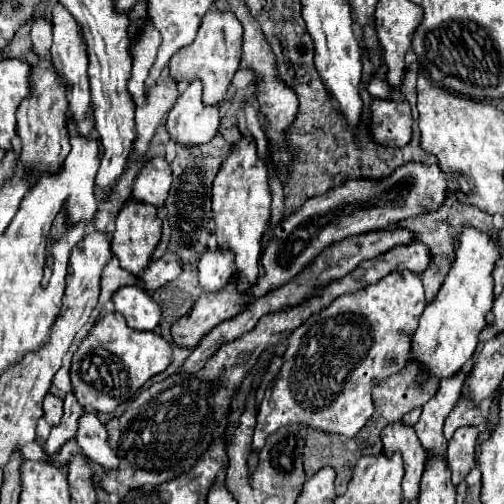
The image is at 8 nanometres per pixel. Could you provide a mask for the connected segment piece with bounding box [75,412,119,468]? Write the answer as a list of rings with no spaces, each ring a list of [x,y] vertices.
[[[91,412],[81,414],[75,438],[77,438],[81,450],[91,460],[101,464],[103,468],[117,468],[119,460],[117,460],[117,456],[111,452],[111,448],[107,444],[107,430],[99,422],[97,414],[91,414]]]

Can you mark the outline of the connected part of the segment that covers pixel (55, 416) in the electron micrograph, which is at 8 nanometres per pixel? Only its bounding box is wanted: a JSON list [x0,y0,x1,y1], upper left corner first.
[43,394,63,426]

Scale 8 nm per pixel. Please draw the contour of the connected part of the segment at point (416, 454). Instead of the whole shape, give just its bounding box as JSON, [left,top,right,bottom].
[381,424,427,502]

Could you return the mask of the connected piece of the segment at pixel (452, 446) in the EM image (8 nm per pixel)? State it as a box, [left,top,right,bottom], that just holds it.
[445,426,481,486]

